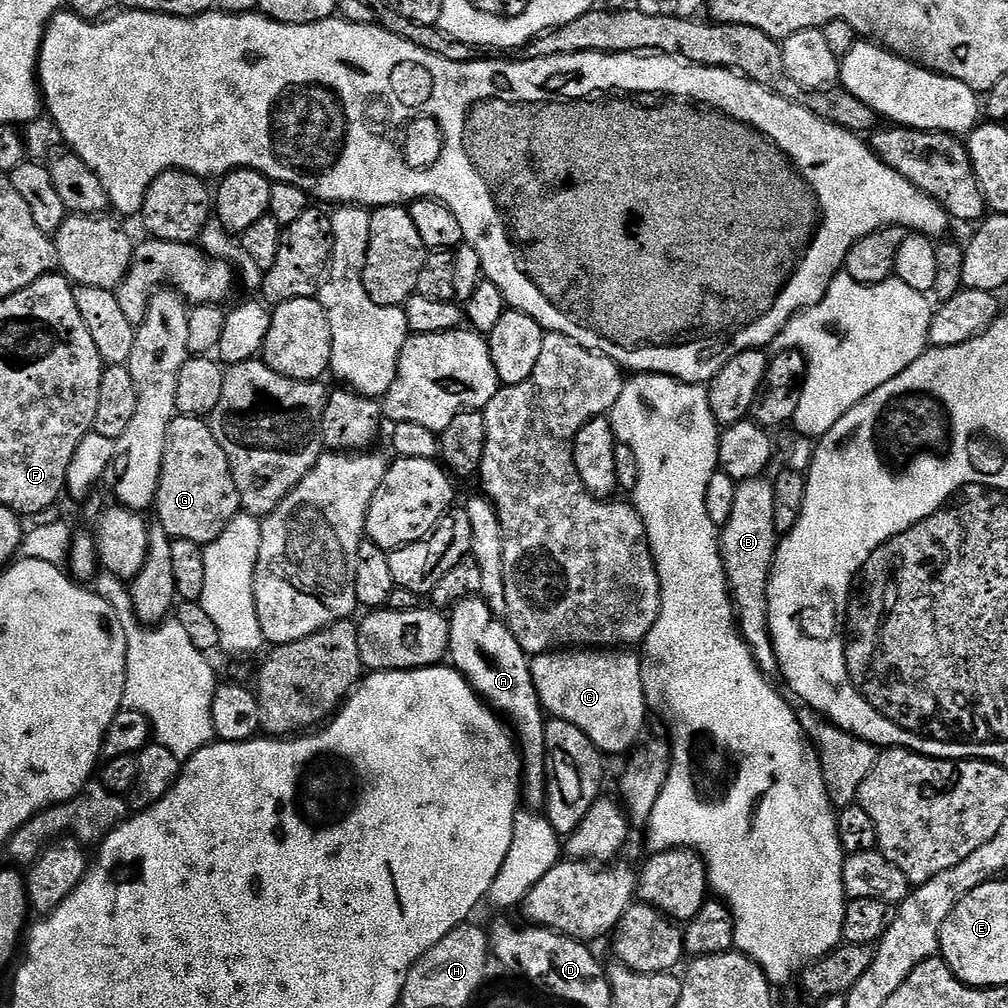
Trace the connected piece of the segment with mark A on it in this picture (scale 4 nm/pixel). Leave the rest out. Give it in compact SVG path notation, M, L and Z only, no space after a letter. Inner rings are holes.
M480 596L466 598L450 609L448 629L450 642L447 659L451 667L462 673L476 695L510 725L522 757L523 799L529 800L533 809L543 809L548 786L546 713L534 686L528 653L522 650L522 646L518 646L518 638L514 638L507 623L494 615Z

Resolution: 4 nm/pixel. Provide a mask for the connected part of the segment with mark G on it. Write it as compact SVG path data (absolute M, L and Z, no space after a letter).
M177 414L170 422L170 430L166 434L166 450L162 454L162 478L158 482L155 512L160 519L157 520L159 528L166 530L166 534L173 540L185 539L203 546L217 540L234 517L241 515L238 486L234 482L226 450L218 446L218 438L214 438L212 425L207 419Z

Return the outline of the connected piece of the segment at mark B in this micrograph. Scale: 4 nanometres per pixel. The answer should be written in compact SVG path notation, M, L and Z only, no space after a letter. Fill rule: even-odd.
M772 480L743 481L736 489L734 510L720 532L720 557L724 559L724 573L728 575L728 591L736 606L740 635L752 649L756 665L765 674L775 673L778 668L772 634L768 631L768 579L772 577L777 543Z

